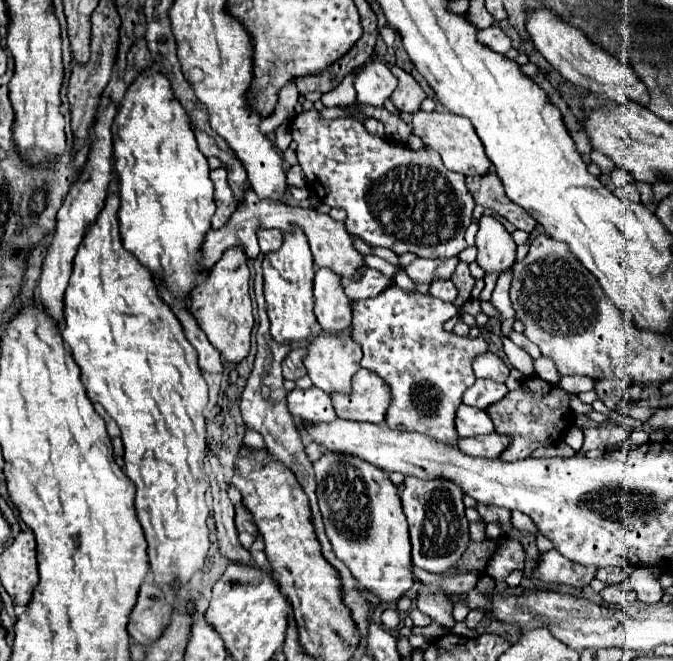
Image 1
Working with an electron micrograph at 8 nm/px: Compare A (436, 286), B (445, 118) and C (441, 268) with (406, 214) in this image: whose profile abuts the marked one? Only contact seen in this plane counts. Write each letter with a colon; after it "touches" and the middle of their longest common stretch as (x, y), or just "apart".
A: apart
B: touches (444, 163)
C: touches (436, 258)

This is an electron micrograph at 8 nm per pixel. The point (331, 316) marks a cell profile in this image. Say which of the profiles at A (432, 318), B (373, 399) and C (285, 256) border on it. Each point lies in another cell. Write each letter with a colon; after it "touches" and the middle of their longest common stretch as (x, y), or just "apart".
A: touches (351, 316)
B: apart
C: touches (313, 296)

